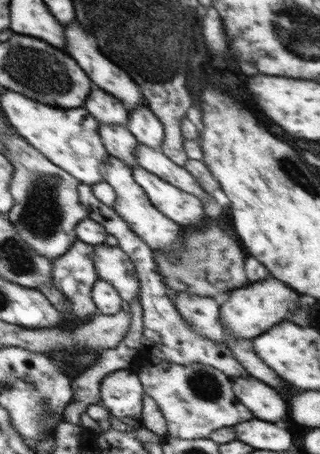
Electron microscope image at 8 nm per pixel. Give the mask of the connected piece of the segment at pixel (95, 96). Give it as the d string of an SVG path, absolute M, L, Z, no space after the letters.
M93 84L87 95L84 107L99 123L125 126L129 110L118 98Z

